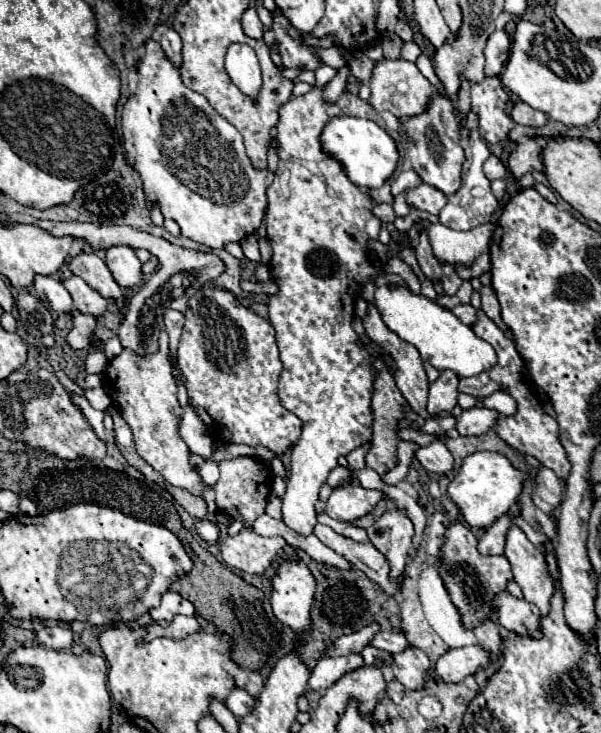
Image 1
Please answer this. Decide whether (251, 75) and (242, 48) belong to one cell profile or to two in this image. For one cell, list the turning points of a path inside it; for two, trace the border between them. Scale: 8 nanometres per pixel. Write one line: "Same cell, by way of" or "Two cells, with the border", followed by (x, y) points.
Same cell, by way of (244, 62)

